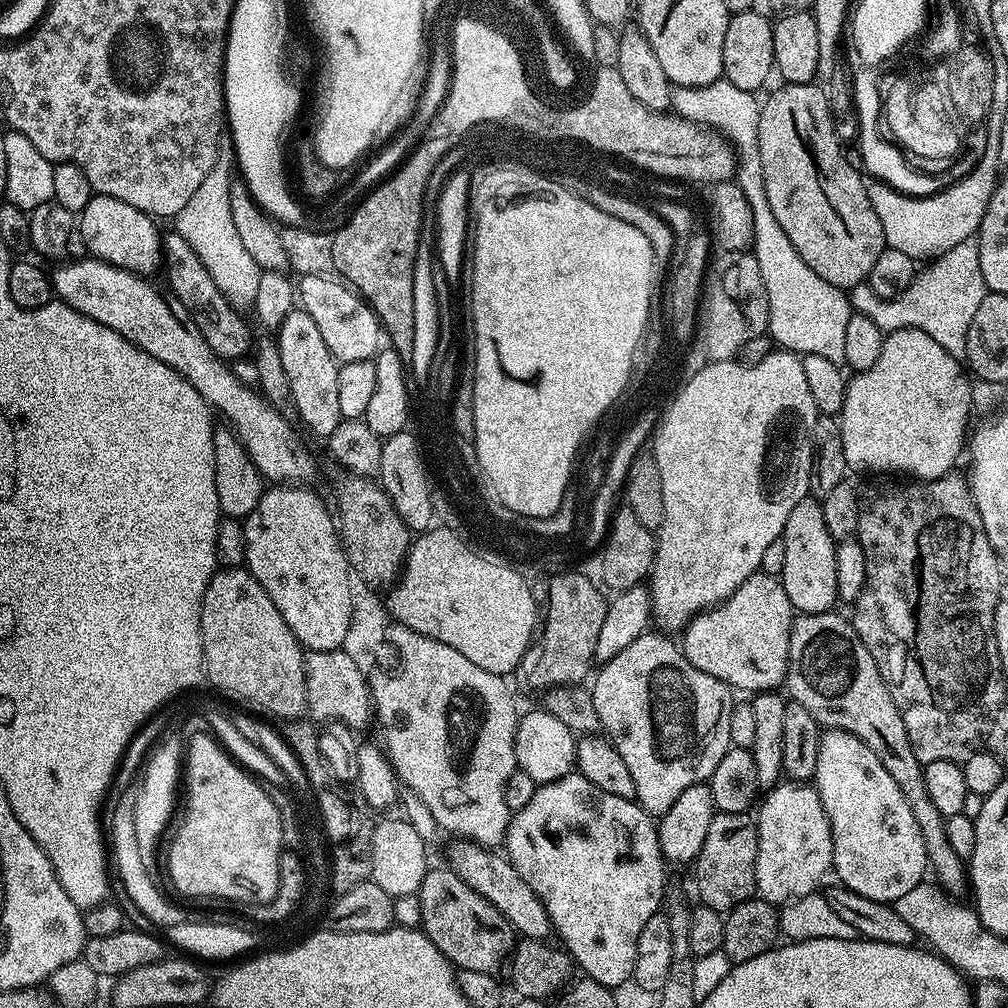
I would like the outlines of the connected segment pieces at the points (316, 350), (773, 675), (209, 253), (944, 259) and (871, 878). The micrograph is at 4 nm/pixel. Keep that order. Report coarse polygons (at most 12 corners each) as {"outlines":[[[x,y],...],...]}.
{"outlines":[[[296,306],[278,329],[299,423],[334,434],[340,364]],[[759,571],[682,632],[695,668],[747,694],[788,675],[792,603]],[[231,133],[174,217],[233,308],[253,307],[262,269],[235,229]],[[976,240],[958,242],[883,300],[850,304],[885,332],[921,328],[955,360],[985,294]],[[821,731],[814,787],[835,879],[892,904],[926,846],[898,782],[854,734]]]}

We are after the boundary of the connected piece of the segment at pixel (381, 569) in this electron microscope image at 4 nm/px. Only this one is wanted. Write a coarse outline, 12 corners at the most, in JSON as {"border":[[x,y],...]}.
{"border":[[367,477],[336,482],[349,567],[391,585],[412,534]]}

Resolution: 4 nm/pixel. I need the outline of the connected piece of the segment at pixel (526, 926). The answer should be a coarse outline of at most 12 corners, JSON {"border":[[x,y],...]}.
{"border":[[456,838],[447,863],[526,940],[552,920],[507,855]]}

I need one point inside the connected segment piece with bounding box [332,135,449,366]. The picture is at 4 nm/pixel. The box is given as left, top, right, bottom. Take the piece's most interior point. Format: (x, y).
(374, 251)

